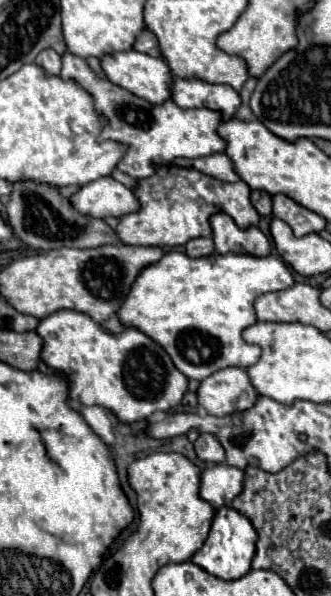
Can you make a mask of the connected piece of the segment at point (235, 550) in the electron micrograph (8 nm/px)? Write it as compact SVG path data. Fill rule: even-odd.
M231 506L217 508L209 536L203 542L203 546L193 554L191 562L195 562L197 566L201 566L203 570L207 570L209 574L221 580L237 580L251 570L251 558L255 554L255 540L257 540L257 532L245 516L241 516Z

